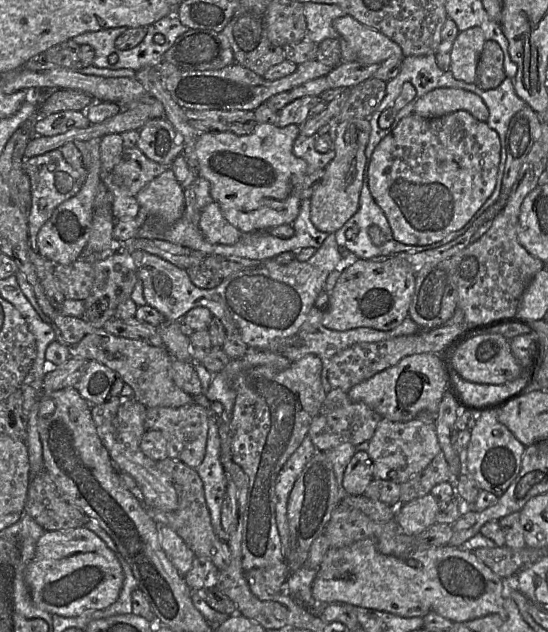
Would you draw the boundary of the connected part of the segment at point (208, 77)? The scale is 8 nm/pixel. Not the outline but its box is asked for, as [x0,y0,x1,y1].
[165,59,332,111]

